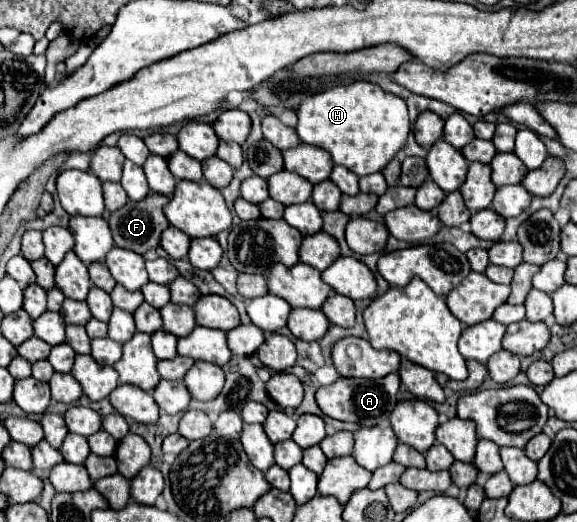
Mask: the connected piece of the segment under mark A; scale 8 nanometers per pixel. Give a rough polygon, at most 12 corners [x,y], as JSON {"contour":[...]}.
{"contour":[[400,376],[338,378],[316,392],[342,422],[388,426]]}

